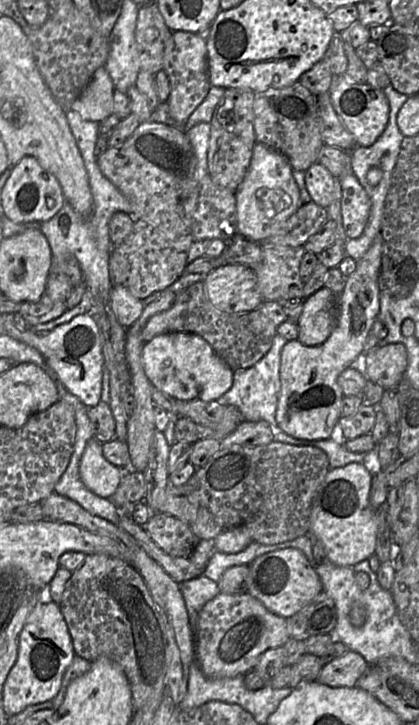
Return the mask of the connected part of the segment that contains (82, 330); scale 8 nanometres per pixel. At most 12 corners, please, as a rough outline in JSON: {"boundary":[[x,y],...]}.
{"boundary":[[90,313],[46,334],[6,334],[36,348],[88,408],[101,401],[102,338]]}

